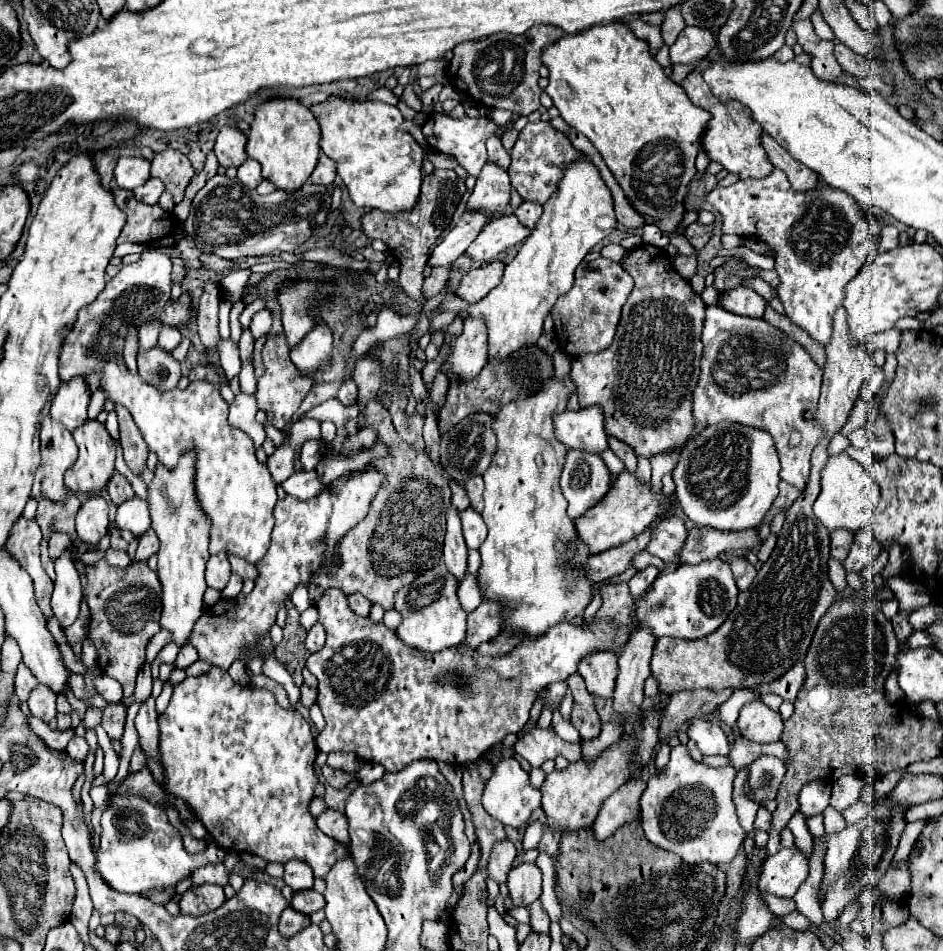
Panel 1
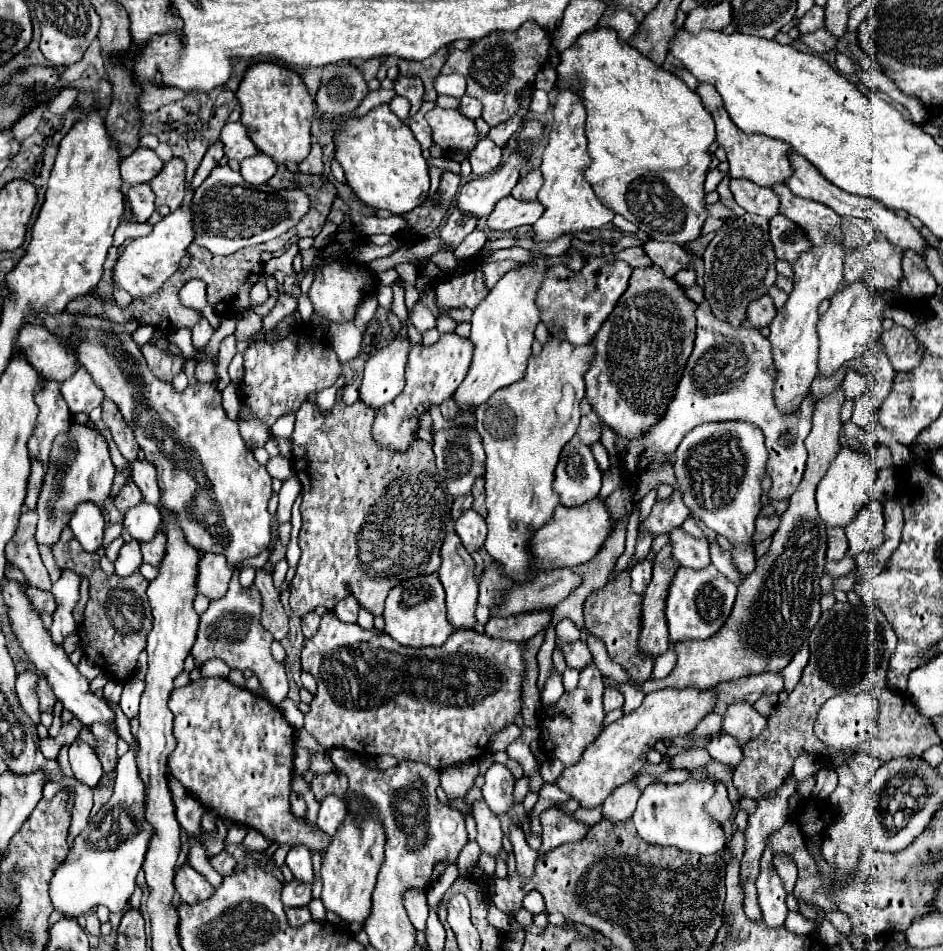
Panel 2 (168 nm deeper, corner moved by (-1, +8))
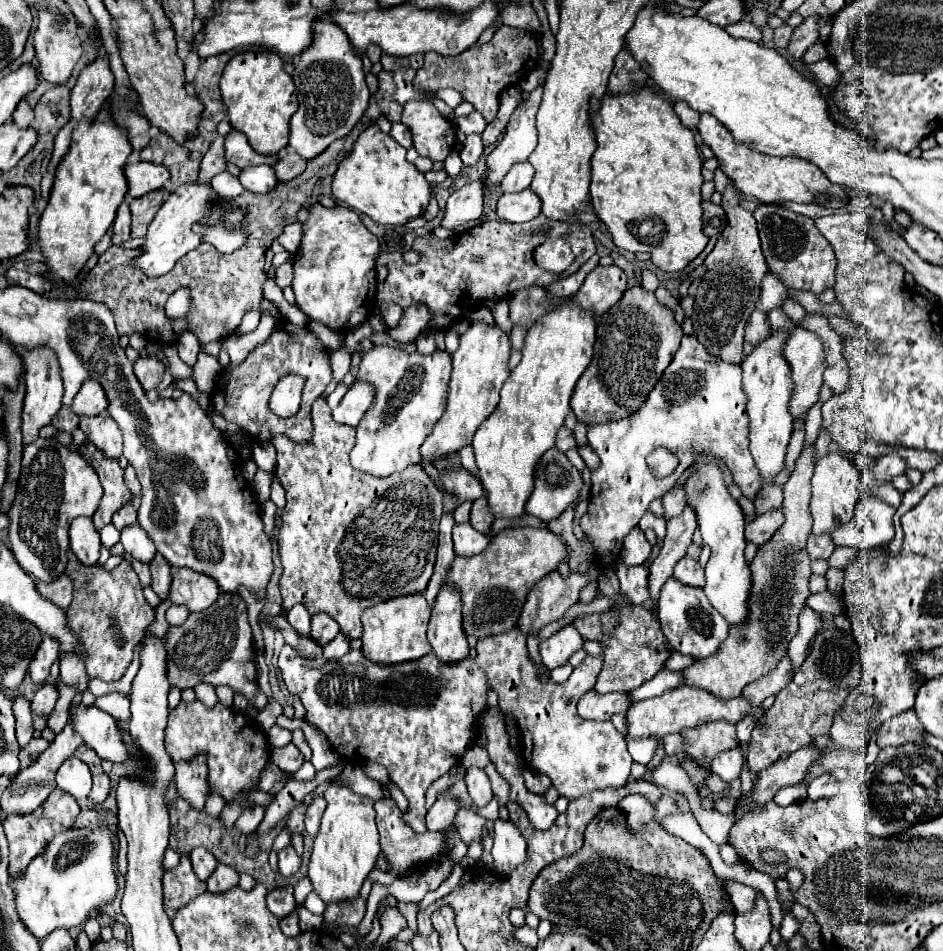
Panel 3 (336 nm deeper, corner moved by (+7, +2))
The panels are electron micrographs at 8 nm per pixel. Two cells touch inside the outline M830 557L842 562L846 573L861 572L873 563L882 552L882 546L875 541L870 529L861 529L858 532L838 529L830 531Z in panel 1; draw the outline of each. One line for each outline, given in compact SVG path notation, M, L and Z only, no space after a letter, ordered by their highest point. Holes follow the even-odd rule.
M861 529L854 532L854 541L851 543L849 555L842 562L846 573L850 571L861 572L873 563L875 558L882 552L882 546L875 541L874 534L870 529Z
M844 529L833 530L829 533L829 539L830 557L833 557L835 561L845 561L849 555L851 543L854 541L854 533Z

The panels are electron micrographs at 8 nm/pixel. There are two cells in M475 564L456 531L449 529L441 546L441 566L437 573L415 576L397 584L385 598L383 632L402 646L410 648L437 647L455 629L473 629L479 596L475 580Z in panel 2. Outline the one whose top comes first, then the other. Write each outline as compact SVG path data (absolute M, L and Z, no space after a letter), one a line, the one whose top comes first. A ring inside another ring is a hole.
M449 529L441 546L441 566L437 574L446 594L447 617L453 629L473 629L479 596L479 581L475 580L475 564L456 531Z
M437 573L415 576L397 584L385 598L383 632L402 646L437 647L454 633L447 617L446 594Z

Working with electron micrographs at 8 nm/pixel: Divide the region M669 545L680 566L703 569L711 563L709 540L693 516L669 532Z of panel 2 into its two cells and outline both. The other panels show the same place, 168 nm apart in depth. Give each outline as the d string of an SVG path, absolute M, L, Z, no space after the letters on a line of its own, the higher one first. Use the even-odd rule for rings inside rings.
M689 516L679 528L682 528L684 532L688 532L690 536L696 537L696 539L706 538L705 533L698 526L697 520L693 516Z
M675 528L669 532L669 545L674 559L680 566L703 569L711 563L709 540L705 537L696 539L682 528Z

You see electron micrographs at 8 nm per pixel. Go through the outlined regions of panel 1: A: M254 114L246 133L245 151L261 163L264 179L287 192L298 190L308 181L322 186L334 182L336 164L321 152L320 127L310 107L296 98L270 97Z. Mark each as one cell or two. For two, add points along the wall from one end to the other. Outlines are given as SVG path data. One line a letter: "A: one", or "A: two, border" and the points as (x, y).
A: two, border (321, 152), (314, 166), (308, 180)

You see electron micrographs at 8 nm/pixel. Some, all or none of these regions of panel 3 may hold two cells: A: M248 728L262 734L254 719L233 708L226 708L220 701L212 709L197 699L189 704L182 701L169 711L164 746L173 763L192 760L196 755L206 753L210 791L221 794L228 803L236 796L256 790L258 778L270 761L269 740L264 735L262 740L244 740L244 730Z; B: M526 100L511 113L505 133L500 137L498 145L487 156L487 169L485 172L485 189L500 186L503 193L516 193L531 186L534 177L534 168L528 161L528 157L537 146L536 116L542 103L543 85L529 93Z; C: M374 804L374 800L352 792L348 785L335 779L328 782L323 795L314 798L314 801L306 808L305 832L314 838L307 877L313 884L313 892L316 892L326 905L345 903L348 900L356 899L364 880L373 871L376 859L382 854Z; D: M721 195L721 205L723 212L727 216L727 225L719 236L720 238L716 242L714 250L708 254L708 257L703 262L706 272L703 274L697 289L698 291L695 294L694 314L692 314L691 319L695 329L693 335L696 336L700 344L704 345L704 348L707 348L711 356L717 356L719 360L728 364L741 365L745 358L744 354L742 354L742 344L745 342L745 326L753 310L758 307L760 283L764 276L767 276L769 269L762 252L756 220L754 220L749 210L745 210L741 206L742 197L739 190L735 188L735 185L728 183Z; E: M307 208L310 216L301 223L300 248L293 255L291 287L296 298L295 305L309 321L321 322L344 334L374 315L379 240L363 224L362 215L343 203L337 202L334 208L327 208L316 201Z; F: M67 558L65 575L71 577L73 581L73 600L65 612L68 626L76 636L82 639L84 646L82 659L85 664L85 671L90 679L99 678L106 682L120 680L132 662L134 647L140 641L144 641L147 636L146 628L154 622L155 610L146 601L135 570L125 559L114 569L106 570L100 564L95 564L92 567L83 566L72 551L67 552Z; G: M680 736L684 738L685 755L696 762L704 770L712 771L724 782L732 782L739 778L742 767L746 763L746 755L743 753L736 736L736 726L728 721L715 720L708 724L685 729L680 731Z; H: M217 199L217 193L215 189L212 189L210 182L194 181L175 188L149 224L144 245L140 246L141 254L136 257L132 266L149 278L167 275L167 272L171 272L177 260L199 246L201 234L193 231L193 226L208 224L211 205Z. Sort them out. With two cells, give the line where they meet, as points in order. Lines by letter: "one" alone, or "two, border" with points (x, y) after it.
A: one
B: two, border (526, 161), (523, 160), (515, 163), (503, 175), (500, 184)
C: two, border (323, 795), (325, 807), (314, 838)
D: one
E: one
F: one
G: two, border (739, 745), (719, 753), (711, 761), (711, 770)
H: one

